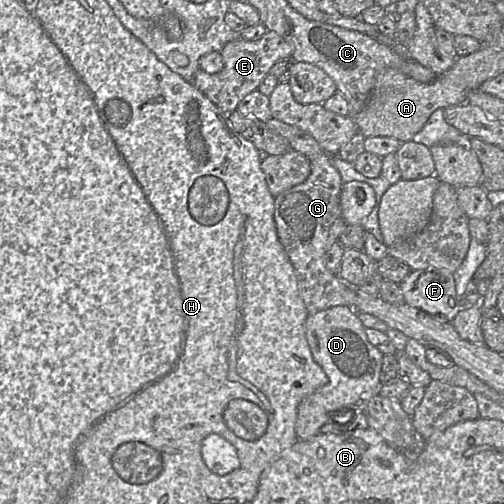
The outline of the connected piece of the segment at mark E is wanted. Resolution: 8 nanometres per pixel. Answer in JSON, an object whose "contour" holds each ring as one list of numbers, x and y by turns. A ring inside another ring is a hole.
{"contour":[[273,31,266,32,257,41,245,41,240,37,228,42,220,51,223,68,220,72,209,74,199,69,190,81,225,115,236,111,239,102,249,93,256,91,278,61,290,59,293,44]]}

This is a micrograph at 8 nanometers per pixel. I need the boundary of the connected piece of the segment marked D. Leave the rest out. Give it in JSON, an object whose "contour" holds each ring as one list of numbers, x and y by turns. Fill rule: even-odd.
{"contour":[[334,306,308,315,306,319,307,342,314,360,327,375,328,382,298,406,295,433,301,440,321,433,321,428,331,422,331,413,341,408,350,408,355,412,361,410,379,392,384,355,368,341,366,328,358,313,364,312,356,312,348,306]]}

